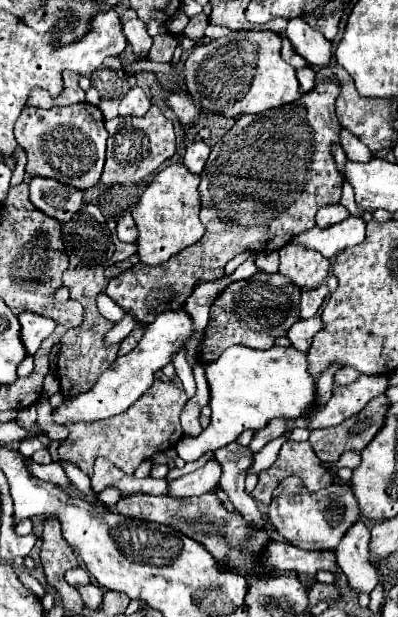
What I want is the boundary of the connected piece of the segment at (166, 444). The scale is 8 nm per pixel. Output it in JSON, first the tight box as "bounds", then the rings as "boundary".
{"bounds":[58,380,188,476],"boundary":[[[156,380],[152,384],[152,392],[145,392],[124,414],[88,424],[68,424],[70,436],[62,442],[58,454],[60,458],[72,460],[88,476],[92,474],[92,466],[98,456],[112,460],[122,472],[134,474],[142,460],[148,460],[156,452],[174,448],[180,442],[180,412],[186,402],[188,398],[184,390],[172,388],[172,382]]]}

